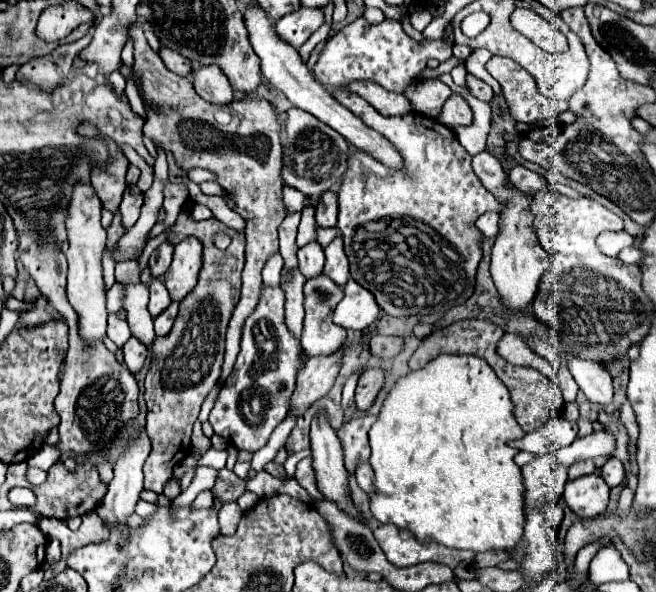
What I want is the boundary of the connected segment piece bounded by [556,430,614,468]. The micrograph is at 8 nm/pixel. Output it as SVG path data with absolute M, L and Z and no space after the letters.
M592 432L586 438L576 438L576 442L572 442L572 446L566 446L562 450L556 452L558 462L566 468L570 468L576 462L588 460L588 458L596 458L596 456L612 456L614 450L614 438L606 432Z

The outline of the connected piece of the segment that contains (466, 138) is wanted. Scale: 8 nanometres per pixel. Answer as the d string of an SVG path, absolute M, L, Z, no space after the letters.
M450 73L442 74L438 77L439 80L442 80L447 86L452 88L454 92L462 94L468 102L470 102L470 108L474 110L474 120L472 124L468 126L456 126L454 132L460 140L460 144L464 148L468 148L468 154L478 154L480 150L484 150L486 146L486 136L490 132L490 120L492 120L492 108L488 102L482 102L470 94L466 94L462 88L454 86L454 82L450 76Z

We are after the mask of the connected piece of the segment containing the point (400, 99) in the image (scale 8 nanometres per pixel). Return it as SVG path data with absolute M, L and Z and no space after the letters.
M352 82L348 90L364 96L384 116L412 112L412 102L404 94L388 94L388 90L380 90L380 86L372 82Z

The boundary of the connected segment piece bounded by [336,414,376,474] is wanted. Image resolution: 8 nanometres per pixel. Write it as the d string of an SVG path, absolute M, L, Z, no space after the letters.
M370 414L362 418L352 418L350 422L342 424L342 428L336 432L344 450L344 464L348 474L354 474L356 466L370 458L368 430L374 422L376 422L376 416L370 416Z

